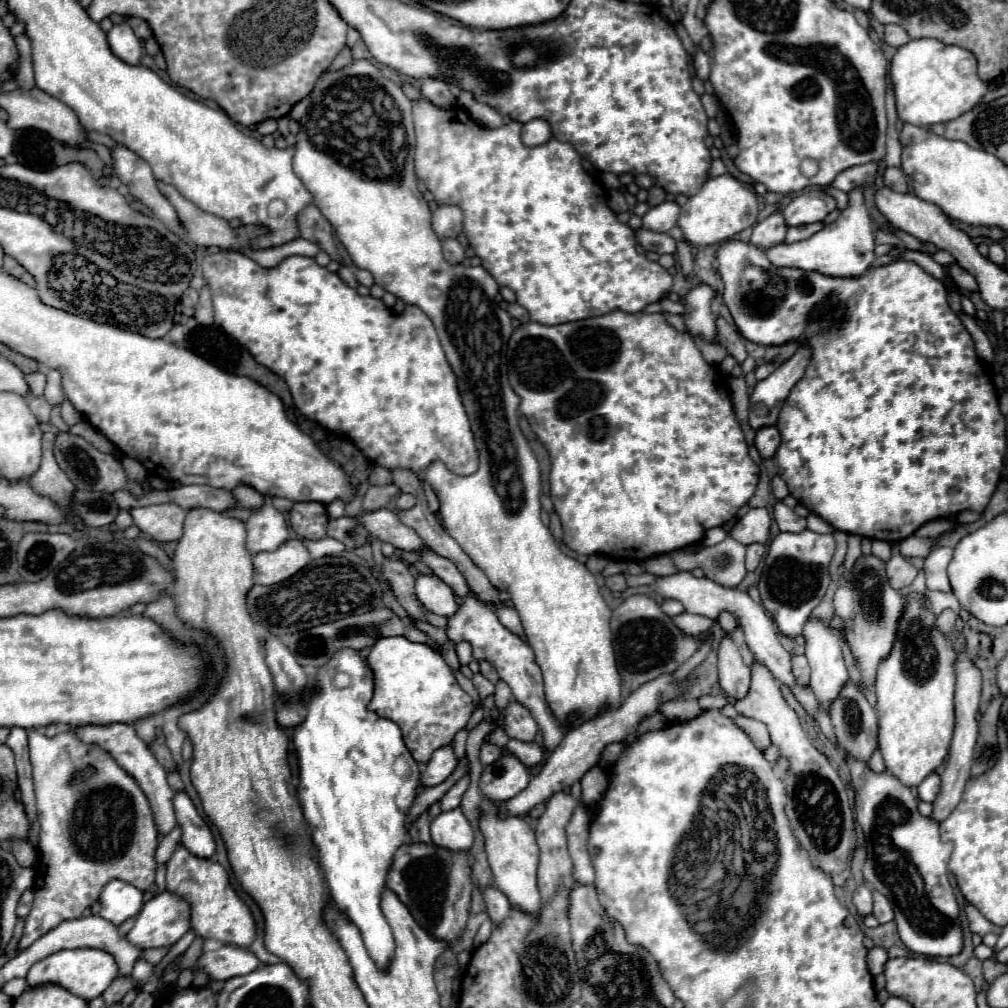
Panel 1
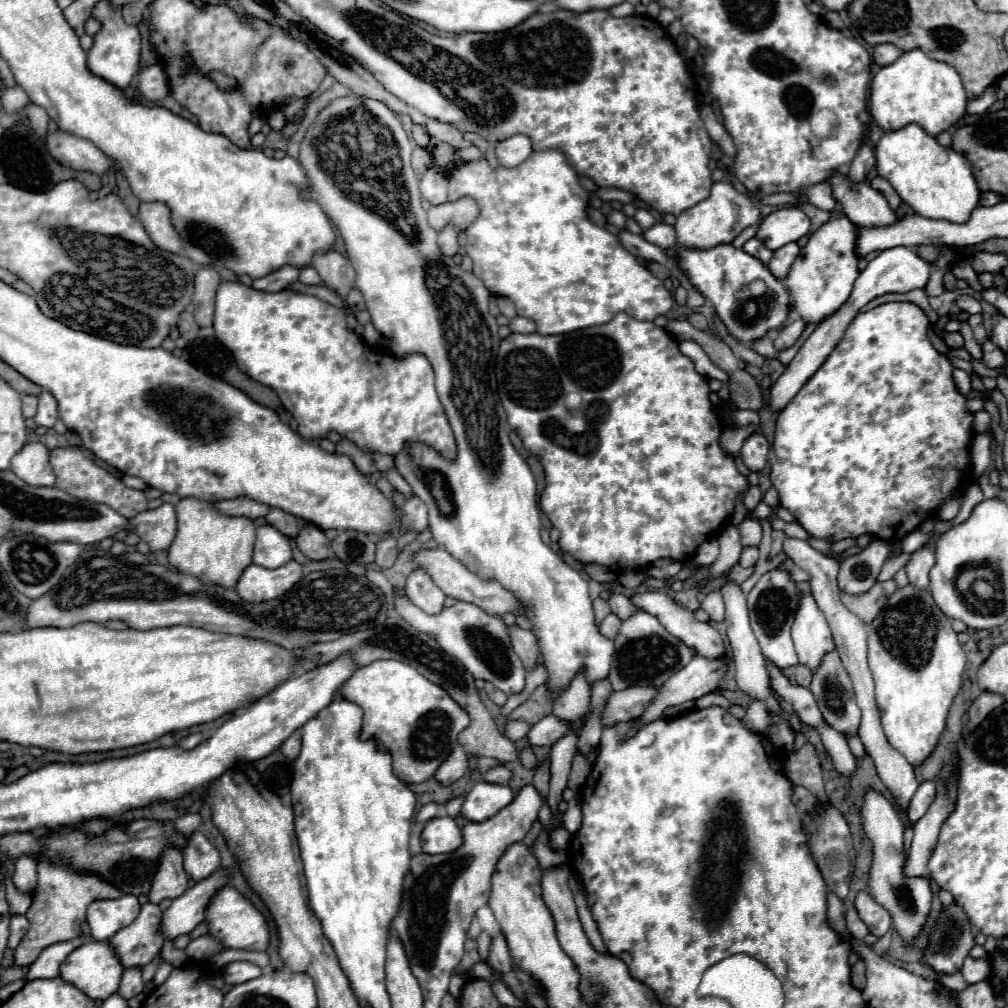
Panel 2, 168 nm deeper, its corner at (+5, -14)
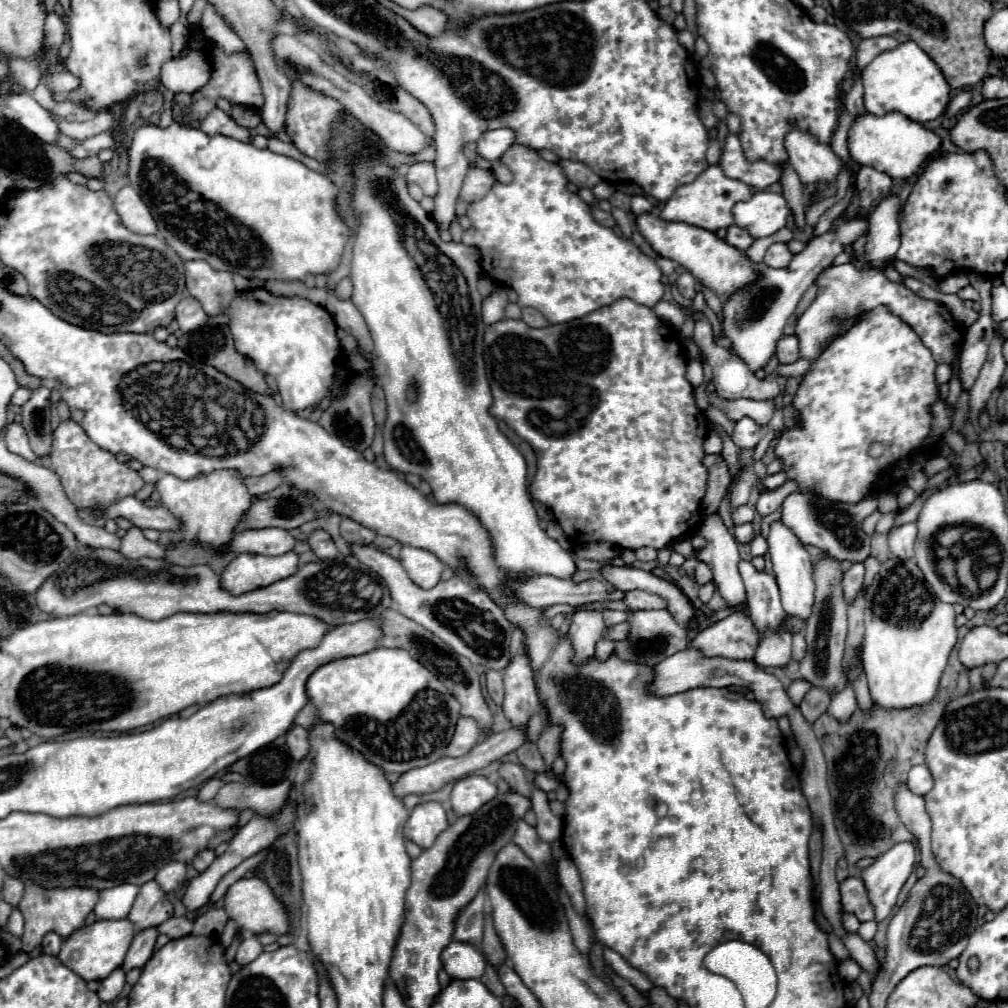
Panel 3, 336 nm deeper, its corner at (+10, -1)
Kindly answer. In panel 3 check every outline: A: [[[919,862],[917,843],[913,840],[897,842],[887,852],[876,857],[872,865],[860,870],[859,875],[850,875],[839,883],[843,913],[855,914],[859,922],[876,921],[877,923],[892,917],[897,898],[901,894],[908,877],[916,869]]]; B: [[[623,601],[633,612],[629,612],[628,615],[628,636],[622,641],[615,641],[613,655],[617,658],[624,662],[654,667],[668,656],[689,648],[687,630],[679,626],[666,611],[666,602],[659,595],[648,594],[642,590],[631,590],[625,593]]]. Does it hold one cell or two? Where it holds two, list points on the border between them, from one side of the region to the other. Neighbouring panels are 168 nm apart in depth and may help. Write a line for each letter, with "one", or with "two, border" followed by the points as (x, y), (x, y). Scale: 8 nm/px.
A: two, border (859, 874), (874, 910), (875, 920)
B: two, border (664, 609), (650, 608), (635, 609), (633, 611)

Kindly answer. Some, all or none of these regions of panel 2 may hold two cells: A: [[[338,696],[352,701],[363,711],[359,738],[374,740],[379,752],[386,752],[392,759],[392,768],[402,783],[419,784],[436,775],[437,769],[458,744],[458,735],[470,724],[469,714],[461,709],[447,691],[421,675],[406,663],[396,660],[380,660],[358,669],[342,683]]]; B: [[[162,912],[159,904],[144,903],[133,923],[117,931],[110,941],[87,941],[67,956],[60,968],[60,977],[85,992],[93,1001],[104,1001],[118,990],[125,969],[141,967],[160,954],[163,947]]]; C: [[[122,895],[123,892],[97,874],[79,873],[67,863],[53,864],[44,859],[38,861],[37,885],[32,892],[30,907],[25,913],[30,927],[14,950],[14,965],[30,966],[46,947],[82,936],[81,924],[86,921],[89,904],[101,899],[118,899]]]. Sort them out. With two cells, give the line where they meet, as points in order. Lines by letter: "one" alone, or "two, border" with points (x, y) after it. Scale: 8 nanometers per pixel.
A: one
B: two, border (110, 941), (110, 945), (125, 968)
C: one

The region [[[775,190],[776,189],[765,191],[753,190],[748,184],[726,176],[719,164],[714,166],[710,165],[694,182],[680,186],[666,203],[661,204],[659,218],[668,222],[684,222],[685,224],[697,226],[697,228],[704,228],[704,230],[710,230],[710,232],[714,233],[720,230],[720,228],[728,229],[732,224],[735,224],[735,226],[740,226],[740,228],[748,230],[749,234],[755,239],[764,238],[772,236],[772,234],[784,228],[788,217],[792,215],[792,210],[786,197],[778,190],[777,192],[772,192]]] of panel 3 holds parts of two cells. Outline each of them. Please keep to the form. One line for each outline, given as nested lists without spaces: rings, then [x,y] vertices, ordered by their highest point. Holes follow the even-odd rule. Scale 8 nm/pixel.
[[[719,164],[710,165],[694,182],[680,186],[666,203],[661,204],[659,218],[668,222],[684,222],[697,228],[716,232],[734,223],[733,206],[736,203],[749,200],[754,190],[748,184],[724,174]]]
[[[754,190],[749,200],[736,203],[732,209],[735,226],[748,230],[749,234],[755,239],[772,236],[772,234],[784,228],[788,217],[792,215],[792,210],[786,197],[778,190],[772,192],[775,190]]]

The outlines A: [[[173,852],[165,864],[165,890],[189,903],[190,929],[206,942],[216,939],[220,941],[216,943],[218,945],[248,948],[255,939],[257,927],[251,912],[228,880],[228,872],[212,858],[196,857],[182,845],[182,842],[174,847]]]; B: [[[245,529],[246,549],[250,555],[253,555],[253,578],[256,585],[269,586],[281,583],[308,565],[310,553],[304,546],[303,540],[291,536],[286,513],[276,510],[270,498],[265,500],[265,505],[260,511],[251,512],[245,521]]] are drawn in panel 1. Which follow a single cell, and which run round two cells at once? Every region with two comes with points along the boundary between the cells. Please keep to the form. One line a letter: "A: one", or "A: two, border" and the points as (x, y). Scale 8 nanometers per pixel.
A: one
B: two, border (291, 536), (276, 548), (257, 552), (253, 556)

